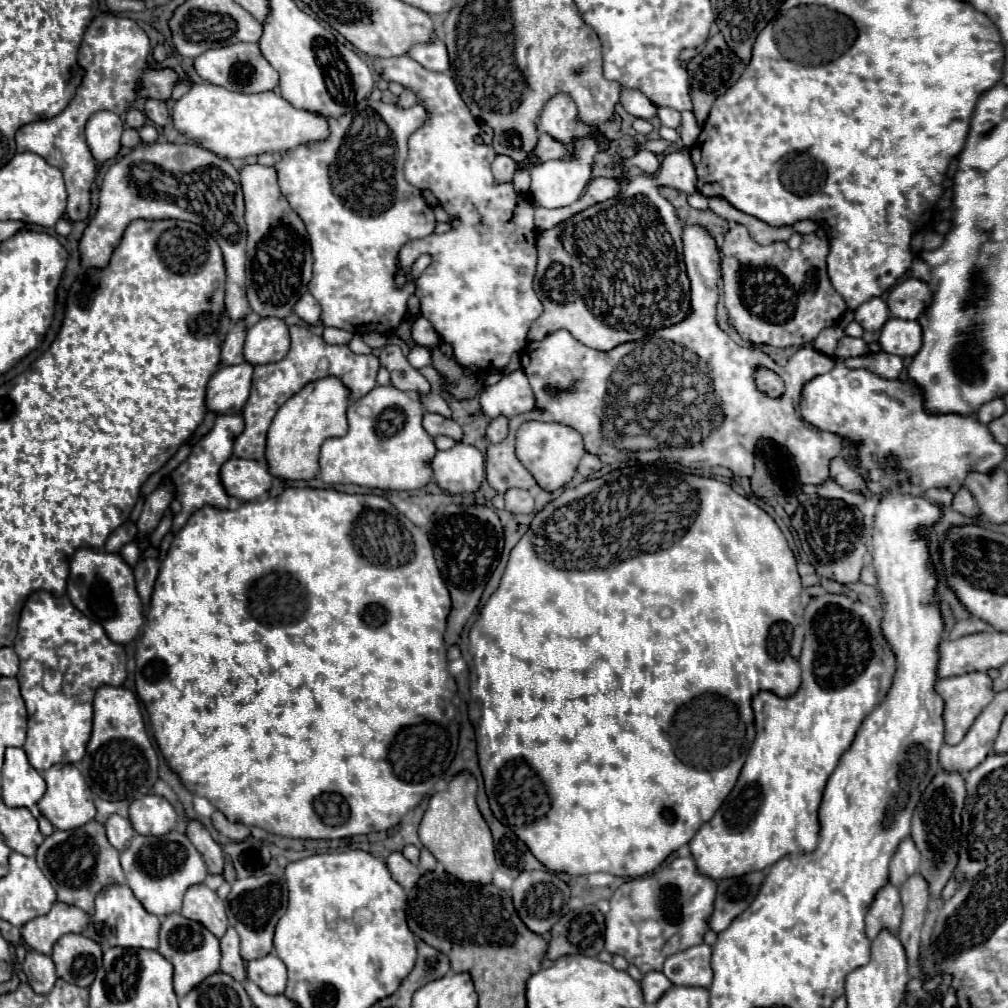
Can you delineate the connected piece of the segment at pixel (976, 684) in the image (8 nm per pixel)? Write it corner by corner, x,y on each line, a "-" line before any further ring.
977,671
949,677
949,679
941,679
935,683
935,691
945,701
943,721
945,721
945,743
947,745
957,745
965,737
965,733
969,731
973,721
979,717
979,713
993,701
995,691
991,689
991,683
993,681
987,677
987,673
977,673

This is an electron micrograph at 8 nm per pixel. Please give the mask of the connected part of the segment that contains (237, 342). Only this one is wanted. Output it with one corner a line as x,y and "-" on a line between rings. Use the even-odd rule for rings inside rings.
245,321
233,325
231,333
227,335
221,351
221,365
239,365
243,363
243,341
245,341

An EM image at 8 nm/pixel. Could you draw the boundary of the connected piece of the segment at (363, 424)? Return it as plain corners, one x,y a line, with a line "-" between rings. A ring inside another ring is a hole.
377,385
373,391
369,391
365,397
351,401
347,409
347,423
349,431
343,437
327,439
321,445
321,457
319,457
319,479
329,485
347,485
355,483
369,489
383,489
383,491
415,491
425,487
431,481
431,471
427,467
427,461
435,455
433,437
427,435
421,427
423,409
417,395
399,391
393,385

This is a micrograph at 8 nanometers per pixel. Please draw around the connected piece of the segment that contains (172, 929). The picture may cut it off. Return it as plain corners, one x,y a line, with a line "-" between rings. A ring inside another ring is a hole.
181,913
167,915
161,923
159,931
159,949
157,949
175,969
173,973
173,989
177,997
187,995
193,987
197,987
205,977
219,971
219,939
211,935
201,923
185,919

